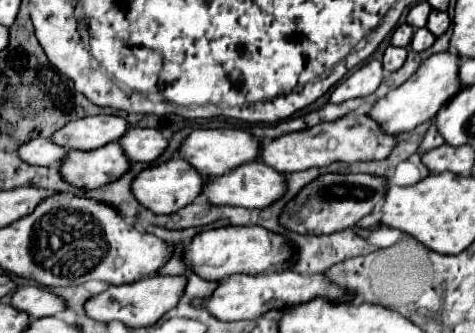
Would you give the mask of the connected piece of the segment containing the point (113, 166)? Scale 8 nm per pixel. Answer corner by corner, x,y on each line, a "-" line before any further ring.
118,143
96,151
68,151
60,161
60,175
76,189
98,189
118,179
128,169
128,159

